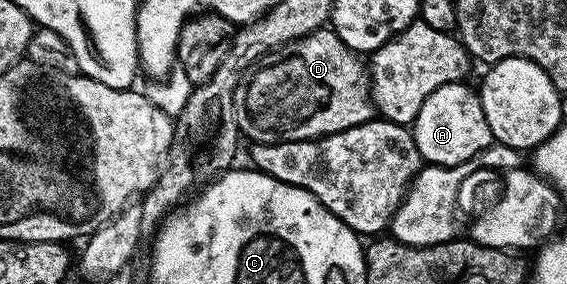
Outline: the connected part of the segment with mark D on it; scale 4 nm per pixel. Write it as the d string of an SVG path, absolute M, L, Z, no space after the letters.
M329 27L318 28L304 38L273 48L249 69L248 76L251 80L247 79L234 92L234 113L239 133L256 144L318 140L352 126L367 124L376 116L374 101L370 98L370 74L363 57L344 46L342 39Z

